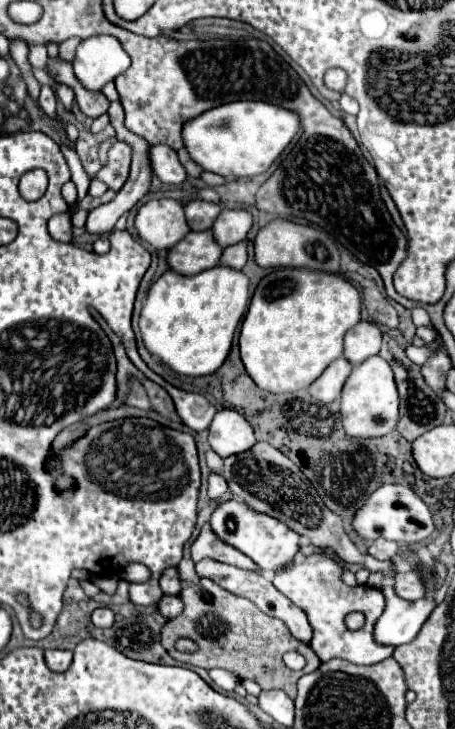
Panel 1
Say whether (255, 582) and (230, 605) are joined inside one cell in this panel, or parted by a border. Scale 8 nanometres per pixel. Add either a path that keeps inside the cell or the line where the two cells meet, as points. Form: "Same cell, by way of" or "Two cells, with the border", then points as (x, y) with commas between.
Two cells, with the border (200, 579), (212, 580), (221, 588), (227, 590), (227, 592), (232, 592), (237, 596), (250, 600), (261, 612), (284, 622), (293, 638), (306, 644)

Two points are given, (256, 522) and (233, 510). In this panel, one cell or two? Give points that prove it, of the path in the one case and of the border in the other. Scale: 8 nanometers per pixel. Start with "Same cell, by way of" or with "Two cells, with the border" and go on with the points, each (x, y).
Same cell, by way of (244, 518)

